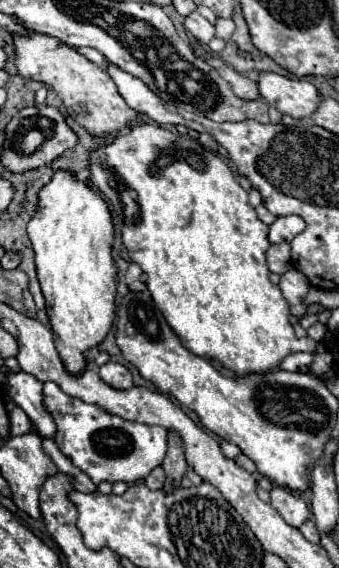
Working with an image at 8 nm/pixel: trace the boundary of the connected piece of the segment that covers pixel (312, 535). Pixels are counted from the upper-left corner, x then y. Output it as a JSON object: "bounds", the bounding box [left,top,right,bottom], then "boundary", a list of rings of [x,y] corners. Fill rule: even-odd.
{"bounds":[299,519,319,543],"boundary":[[[309,519],[309,521],[305,521],[301,527],[299,527],[299,531],[303,533],[303,537],[307,539],[307,541],[311,541],[311,543],[319,543],[319,531],[317,531],[317,527],[315,527],[315,523]]]}

